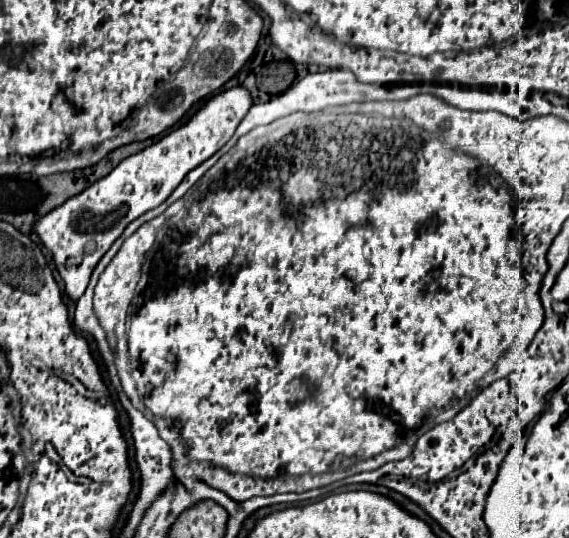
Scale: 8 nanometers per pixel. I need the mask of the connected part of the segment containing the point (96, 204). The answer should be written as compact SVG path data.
M231 87L213 95L189 117L189 121L169 131L147 149L127 157L109 175L101 177L79 195L69 197L63 205L33 223L33 233L51 251L55 269L61 275L71 301L77 301L85 293L93 267L121 231L145 211L161 205L193 167L217 153L231 139L251 105L251 93L245 87Z

